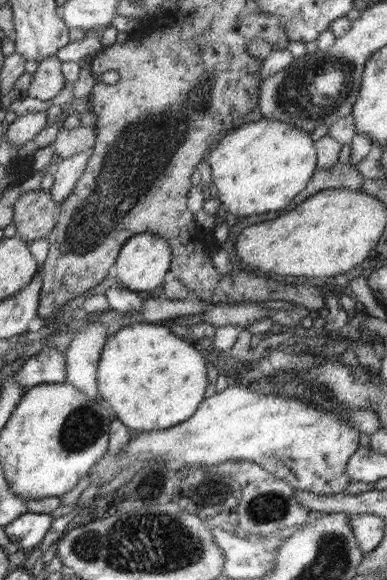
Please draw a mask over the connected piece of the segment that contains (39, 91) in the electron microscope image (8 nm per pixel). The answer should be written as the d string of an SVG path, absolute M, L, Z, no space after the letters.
M50 59L50 61L40 62L40 67L36 71L36 85L31 83L28 97L40 101L53 100L65 86L65 77L61 72L61 61Z

